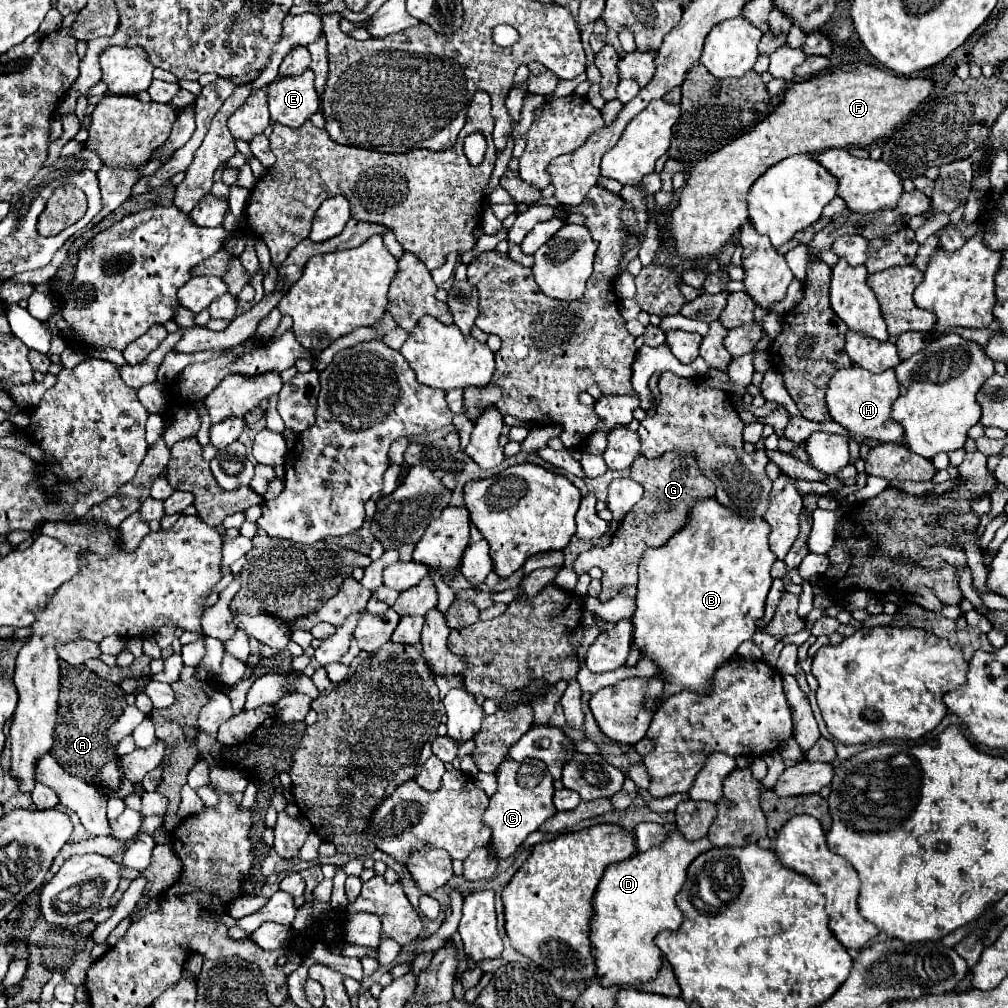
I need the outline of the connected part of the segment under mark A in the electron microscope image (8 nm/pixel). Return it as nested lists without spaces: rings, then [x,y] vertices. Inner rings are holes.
[[[60,661],[60,703],[58,703],[58,723],[54,731],[52,755],[56,761],[74,777],[92,783],[94,787],[104,789],[98,781],[98,771],[108,761],[118,761],[116,749],[104,743],[104,731],[116,721],[120,711],[126,707],[126,693],[120,685],[100,679],[88,667],[72,667]]]

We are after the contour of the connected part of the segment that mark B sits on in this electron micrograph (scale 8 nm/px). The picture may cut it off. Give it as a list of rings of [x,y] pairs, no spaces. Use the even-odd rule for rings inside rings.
[[[702,499],[692,507],[692,515],[690,515],[690,523],[680,531],[680,535],[674,535],[668,539],[668,543],[664,543],[662,547],[656,549],[648,549],[644,551],[642,559],[640,559],[640,581],[638,581],[638,595],[636,595],[636,613],[632,617],[634,623],[634,643],[640,649],[640,655],[650,659],[656,667],[658,667],[658,677],[664,681],[664,693],[660,697],[652,697],[652,699],[644,699],[644,707],[650,711],[656,711],[668,697],[678,695],[682,691],[694,691],[698,695],[710,695],[712,691],[712,681],[716,671],[728,663],[732,659],[732,655],[736,653],[736,649],[754,637],[756,633],[756,621],[760,617],[764,617],[764,607],[766,607],[766,597],[768,591],[772,587],[772,577],[770,577],[770,567],[776,561],[776,555],[770,551],[768,547],[768,523],[764,519],[742,519],[738,515],[734,515],[728,507],[722,507],[716,499]]]

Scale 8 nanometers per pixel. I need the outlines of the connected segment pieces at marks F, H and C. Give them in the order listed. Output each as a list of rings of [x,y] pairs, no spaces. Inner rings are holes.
[[[846,65],[794,83],[772,115],[690,171],[678,207],[670,215],[670,233],[676,243],[676,253],[692,261],[714,257],[748,221],[746,195],[752,183],[774,163],[796,153],[816,155],[832,147],[866,147],[888,135],[930,95],[930,91],[932,81],[898,77],[874,65]]]
[[[850,365],[836,371],[834,377],[830,379],[826,403],[832,419],[844,425],[850,431],[852,439],[856,439],[858,443],[864,443],[866,437],[884,443],[898,443],[904,431],[900,431],[900,423],[892,423],[892,403],[896,395],[900,395],[900,385],[896,383],[894,369],[870,373],[866,369],[860,369],[860,365]]]
[[[504,759],[496,771],[498,779],[498,791],[494,797],[490,797],[490,805],[484,813],[484,823],[492,827],[492,849],[498,859],[510,857],[518,845],[538,827],[548,821],[554,813],[556,807],[552,803],[554,795],[554,779],[548,775],[548,767],[536,759],[526,759],[524,763],[518,763],[514,759]]]

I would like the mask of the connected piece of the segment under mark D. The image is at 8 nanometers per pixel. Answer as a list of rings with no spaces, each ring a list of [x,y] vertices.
[[[666,831],[664,841],[644,853],[634,853],[630,859],[610,865],[594,895],[594,919],[590,941],[596,949],[596,967],[602,985],[628,985],[650,981],[662,965],[662,951],[654,937],[660,931],[676,929],[682,923],[682,911],[674,899],[684,885],[688,863],[712,847],[710,839],[688,841],[680,831]]]

